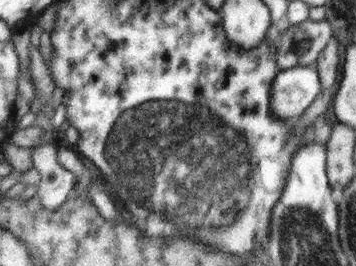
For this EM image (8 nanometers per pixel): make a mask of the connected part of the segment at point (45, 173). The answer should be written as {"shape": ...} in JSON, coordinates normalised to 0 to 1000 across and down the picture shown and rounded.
{"shape":[[[140,526],[126,545],[84,556],[84,602],[112,658],[96,733],[124,782],[163,782],[219,692],[216,654],[180,639],[157,609],[157,556]]]}

